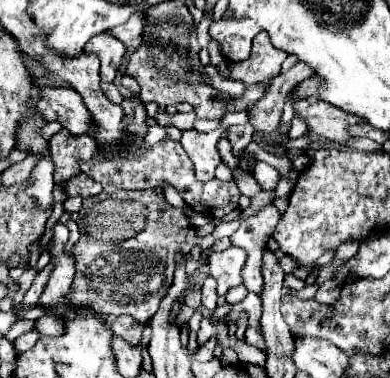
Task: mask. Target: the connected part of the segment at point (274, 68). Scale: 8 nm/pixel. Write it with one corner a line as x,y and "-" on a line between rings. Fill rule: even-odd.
259,32
253,40
251,56
243,62
231,64
231,78
245,84
269,82
281,72
281,64
285,58
287,54
271,44
267,32

